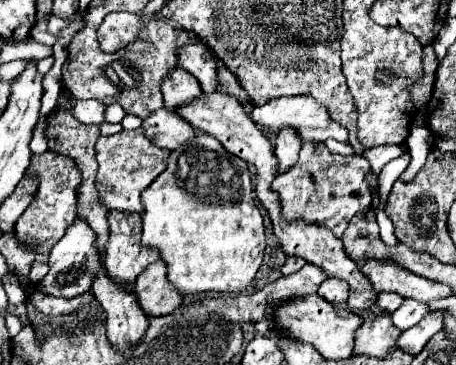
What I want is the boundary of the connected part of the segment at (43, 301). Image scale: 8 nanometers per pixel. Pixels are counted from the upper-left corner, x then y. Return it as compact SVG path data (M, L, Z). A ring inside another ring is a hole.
M34 289L32 295L30 295L30 303L32 303L40 313L44 313L44 315L48 315L48 317L62 317L62 315L78 313L80 307L92 305L92 301L94 301L94 293L92 293L92 291L86 291L84 295L74 297L74 299L48 297L48 295L42 295L38 289Z

